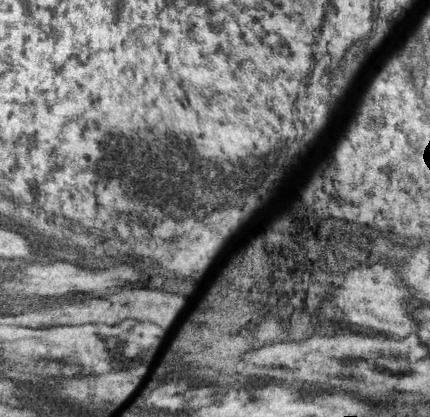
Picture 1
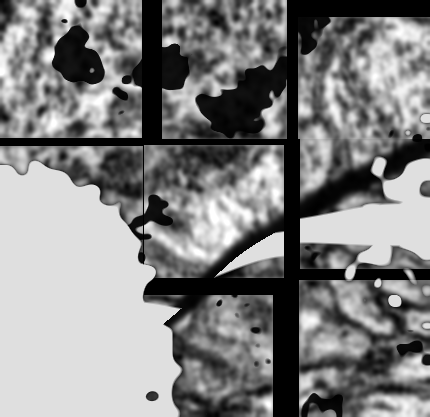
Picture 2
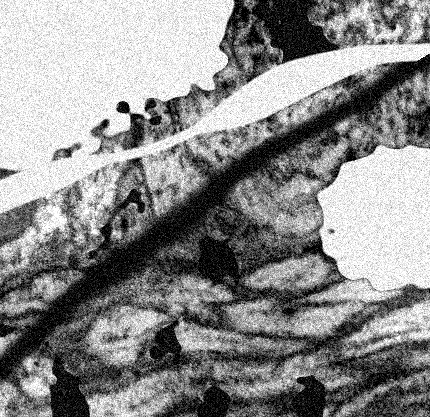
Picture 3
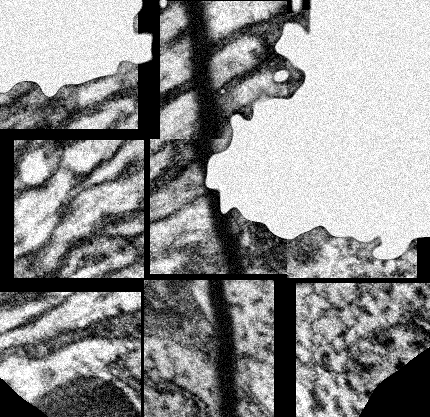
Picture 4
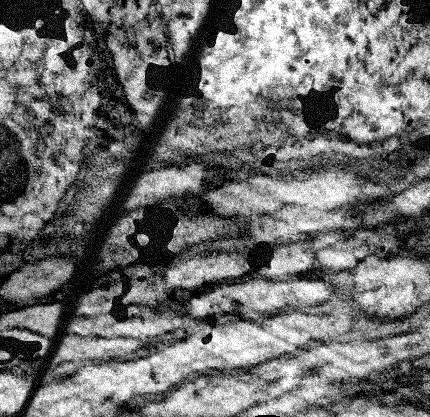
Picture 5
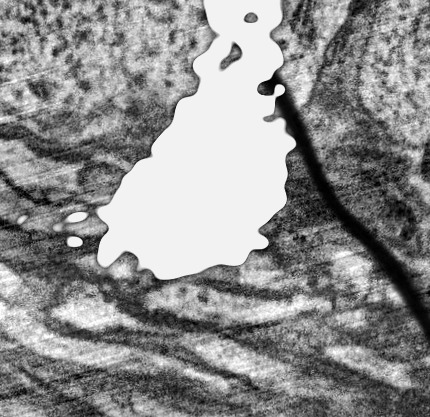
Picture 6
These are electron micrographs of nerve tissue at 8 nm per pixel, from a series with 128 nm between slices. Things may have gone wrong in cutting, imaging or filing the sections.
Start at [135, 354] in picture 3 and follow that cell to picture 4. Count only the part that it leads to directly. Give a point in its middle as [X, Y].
[36, 212]

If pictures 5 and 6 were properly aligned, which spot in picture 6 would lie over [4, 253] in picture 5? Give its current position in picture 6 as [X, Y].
[426, 254]

